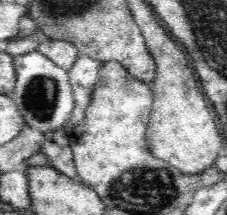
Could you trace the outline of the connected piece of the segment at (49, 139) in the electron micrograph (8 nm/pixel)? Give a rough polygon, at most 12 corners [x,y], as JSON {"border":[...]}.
{"border":[[68,131],[42,132],[48,165],[76,180]]}

